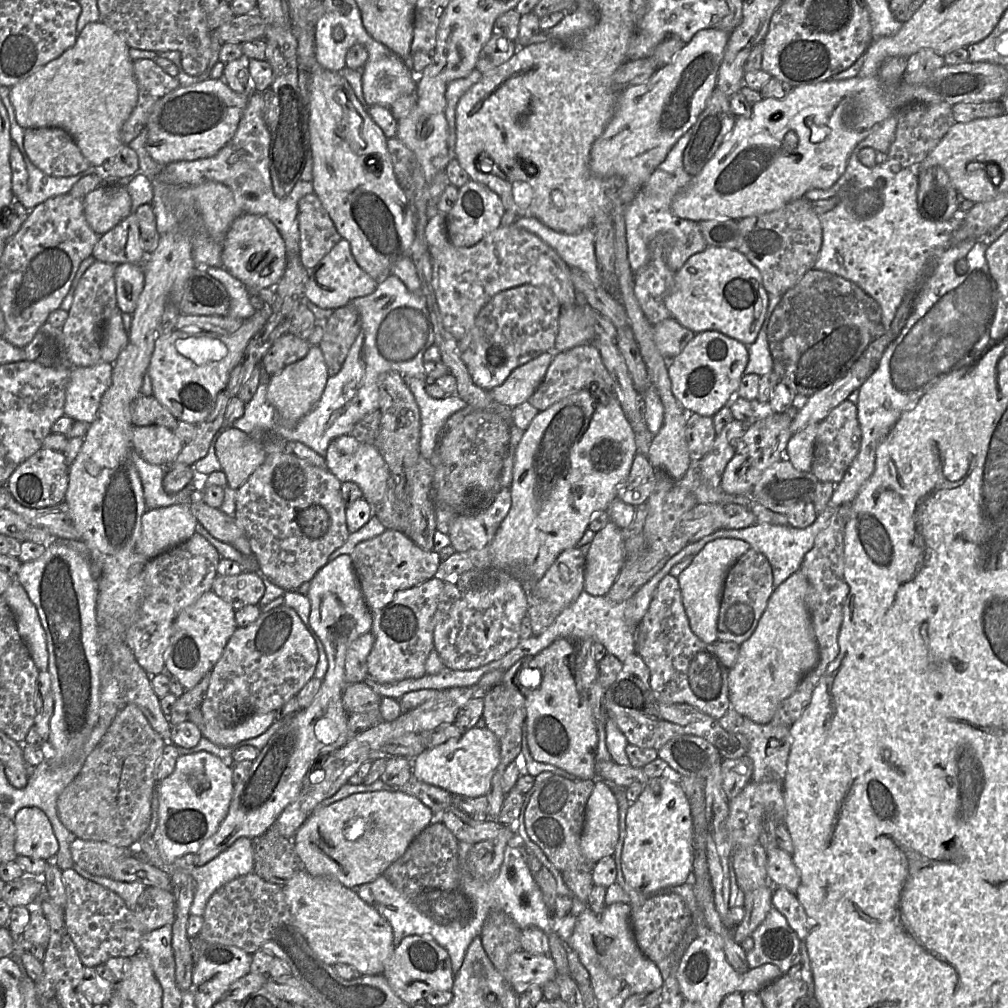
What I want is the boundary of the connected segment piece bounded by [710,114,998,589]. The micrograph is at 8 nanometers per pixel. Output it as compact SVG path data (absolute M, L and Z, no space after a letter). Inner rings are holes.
M897 114L887 117L855 146L847 160L844 173L833 186L823 190L811 189L804 195L811 202L838 196L837 205L819 215L822 244L814 268L841 276L855 283L874 298L882 310L881 324L885 328L885 334L889 333L896 311L904 297L909 292L914 294L912 312L905 326L896 337L891 339L878 368L859 389L857 416L862 432L860 450L843 479L836 484L827 507L817 515L810 526L799 529L789 524L755 523L742 529L719 529L710 534L710 541L718 538L740 539L747 542L750 548L762 553L771 565L774 589L800 569L805 554L812 549L819 532L828 525L834 510L844 503L852 502L860 488L872 476L877 448L901 415L914 408L931 388L950 374L973 363L995 344L990 337L990 330L997 308L998 288L985 257L988 245L981 240L954 243L953 234L961 225L964 214L942 222L932 222L921 215L917 204L918 179L915 169L901 168L899 164L884 156L894 140L897 124ZM864 147L871 147L881 155L879 162L873 167L864 166L858 159L858 153ZM960 259L966 259L968 265L967 271L962 275L955 271L955 264Z

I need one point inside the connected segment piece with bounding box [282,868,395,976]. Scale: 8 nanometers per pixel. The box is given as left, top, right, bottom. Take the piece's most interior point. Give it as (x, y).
(340, 927)

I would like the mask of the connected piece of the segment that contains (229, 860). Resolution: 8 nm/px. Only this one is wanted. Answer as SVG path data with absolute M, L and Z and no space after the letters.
M248 837L237 839L207 864L191 868L196 889L190 914L203 916L209 899L218 889L249 873L254 873L254 855L253 840Z

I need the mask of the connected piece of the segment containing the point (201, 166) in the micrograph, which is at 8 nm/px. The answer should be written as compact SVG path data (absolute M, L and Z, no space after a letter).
M255 91L249 97L233 138L216 155L193 161L170 163L164 167L159 179L168 184L188 186L201 184L205 181L215 181L226 185L232 190L236 204L244 213L265 216L274 224L285 243L287 258L289 256L299 256L300 234L298 226L298 204L304 196L314 192L313 185L311 182L299 180L286 198L279 199L275 196L269 171L270 139L270 129L263 116L263 95L262 92Z

